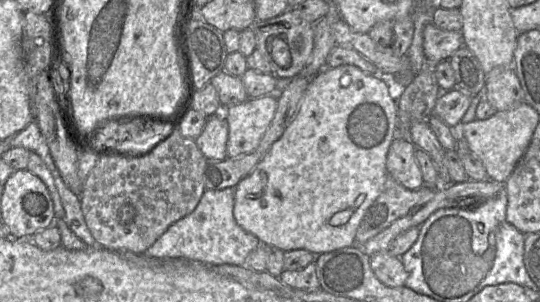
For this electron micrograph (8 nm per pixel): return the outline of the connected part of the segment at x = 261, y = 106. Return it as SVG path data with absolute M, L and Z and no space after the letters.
M265 95L248 99L222 112L228 122L227 157L239 157L254 152L277 109L277 98Z

